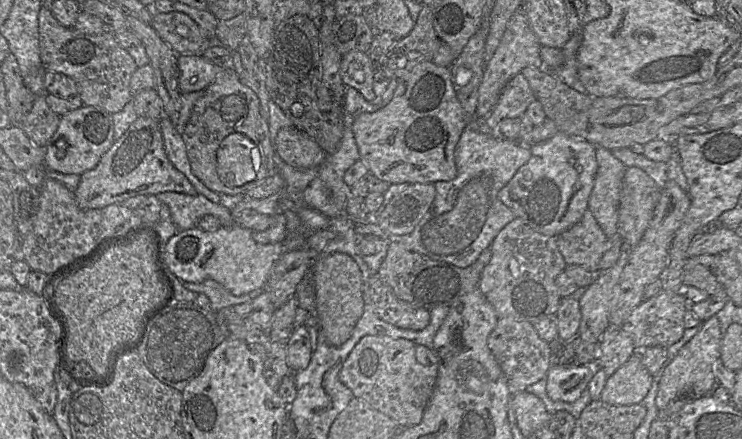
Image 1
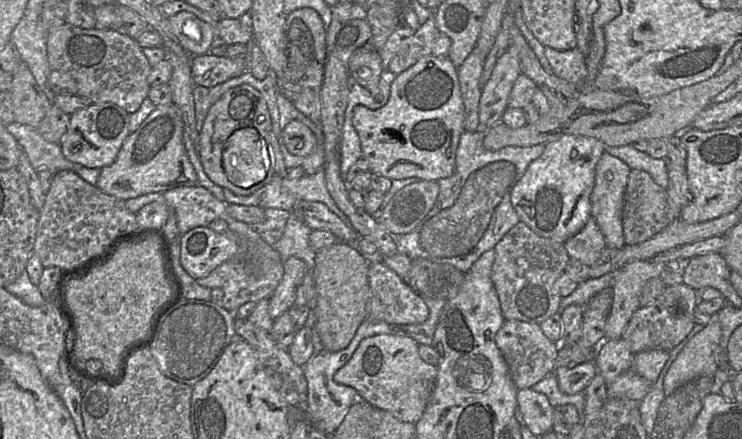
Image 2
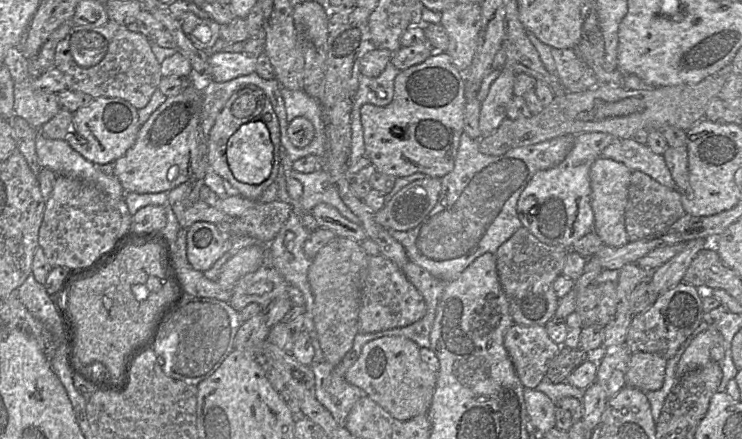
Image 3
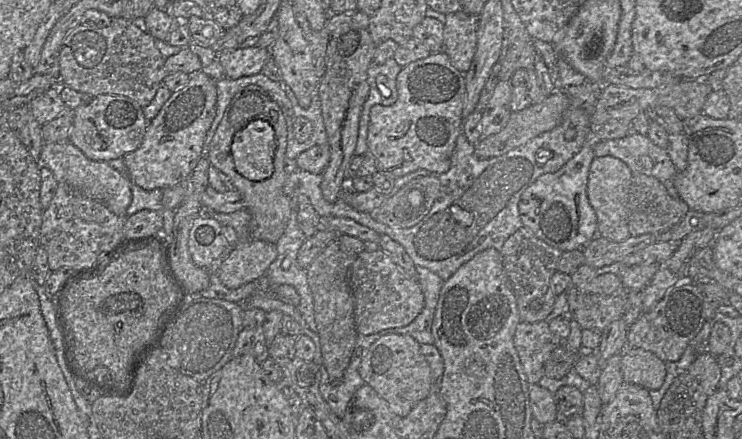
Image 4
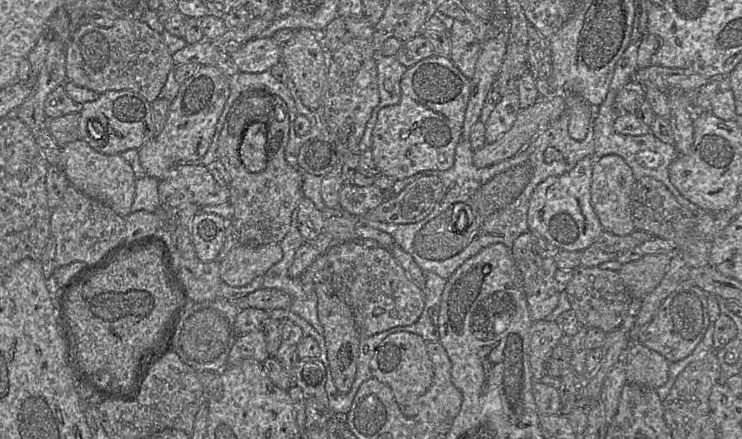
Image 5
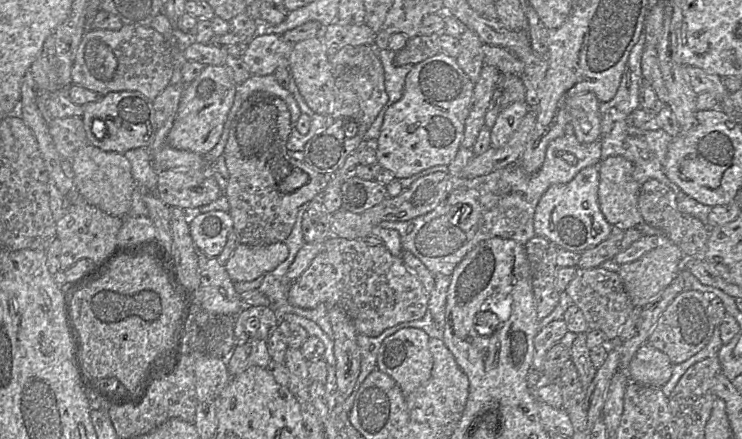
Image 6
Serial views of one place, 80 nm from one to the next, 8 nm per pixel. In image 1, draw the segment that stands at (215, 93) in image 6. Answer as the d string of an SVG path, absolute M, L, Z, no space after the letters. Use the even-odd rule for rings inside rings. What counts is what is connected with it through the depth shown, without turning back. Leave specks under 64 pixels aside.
M138 117L126 132L113 142L99 163L81 175L74 194L80 208L101 209L137 195L157 195L170 191L198 194L188 178L168 159L160 120Z

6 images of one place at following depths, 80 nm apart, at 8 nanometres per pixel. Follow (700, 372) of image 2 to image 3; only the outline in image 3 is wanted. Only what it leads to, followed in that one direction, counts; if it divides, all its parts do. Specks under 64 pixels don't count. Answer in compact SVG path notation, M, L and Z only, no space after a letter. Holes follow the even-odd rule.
M709 326L708 330L700 333L692 340L677 364L677 380L685 373L703 367L711 361L710 349L714 337L718 333L719 331L715 326Z

